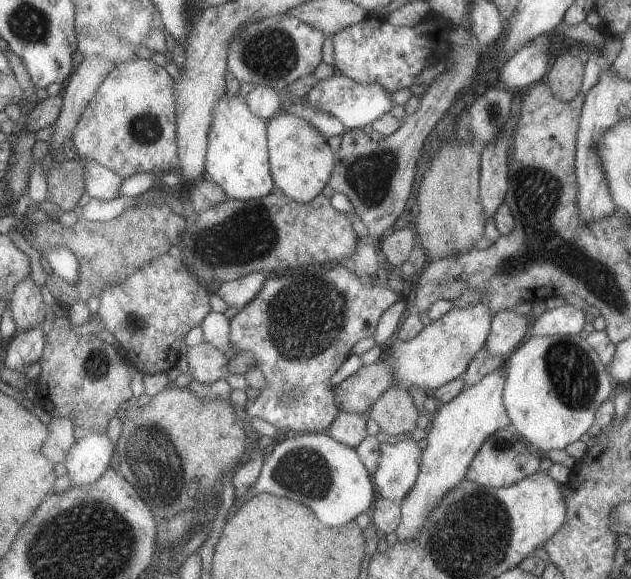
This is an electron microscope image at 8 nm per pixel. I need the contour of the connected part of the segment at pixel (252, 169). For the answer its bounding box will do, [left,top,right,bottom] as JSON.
[205,91,274,200]

